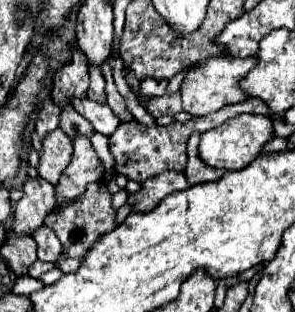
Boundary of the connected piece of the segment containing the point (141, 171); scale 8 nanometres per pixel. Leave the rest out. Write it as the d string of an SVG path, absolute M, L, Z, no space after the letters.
M250 97L244 103L236 103L236 105L226 105L216 113L210 113L206 117L196 117L188 123L172 123L168 127L146 127L138 121L132 123L120 123L118 131L114 135L110 135L110 151L116 157L116 171L124 173L128 179L140 181L144 183L150 177L160 175L162 171L174 169L174 171L182 171L186 167L187 162L187 141L190 133L194 131L208 131L218 127L220 123L224 123L230 117L236 117L240 113L262 113L262 115L272 115L270 107L258 99L258 97Z

